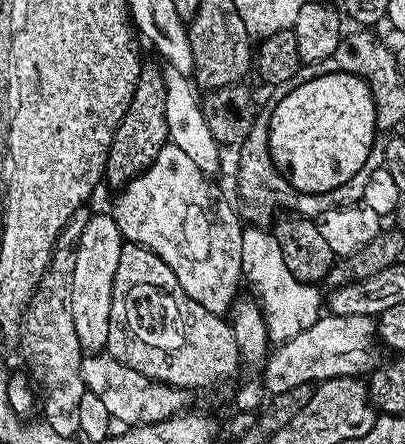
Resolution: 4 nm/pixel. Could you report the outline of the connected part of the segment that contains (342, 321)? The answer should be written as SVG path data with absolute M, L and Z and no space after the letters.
M354 313L349 316L324 314L309 329L285 343L278 344L270 352L261 371L266 392L273 396L293 391L298 385L316 384L335 377L358 378L372 374L380 364L376 337L374 316Z

